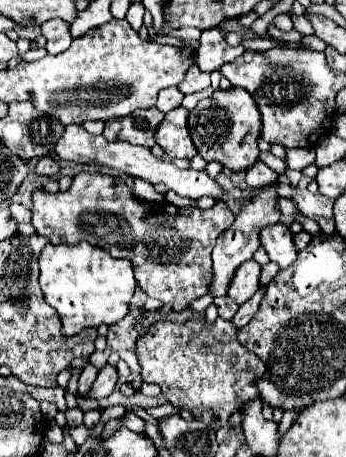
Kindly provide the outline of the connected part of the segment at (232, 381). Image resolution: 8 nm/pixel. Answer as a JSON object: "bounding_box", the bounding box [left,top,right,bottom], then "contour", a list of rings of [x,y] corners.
{"bounding_box":[136,319,266,429],"contour":[[[192,319],[186,323],[172,323],[172,321],[156,321],[152,327],[148,327],[140,339],[136,341],[136,355],[140,363],[140,375],[146,383],[158,383],[162,387],[162,393],[166,399],[178,407],[188,409],[194,419],[206,423],[212,429],[220,429],[228,423],[230,415],[244,405],[244,401],[250,401],[252,397],[258,397],[256,393],[256,375],[262,377],[266,372],[266,365],[254,353],[248,353],[238,341],[236,341],[238,329],[230,325],[226,319],[216,319],[212,325],[208,325],[204,319]]]}

